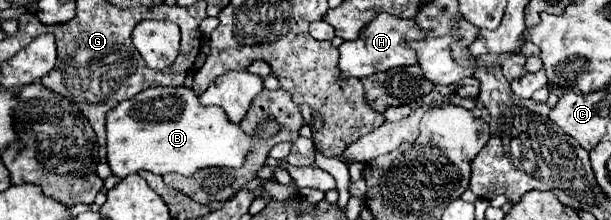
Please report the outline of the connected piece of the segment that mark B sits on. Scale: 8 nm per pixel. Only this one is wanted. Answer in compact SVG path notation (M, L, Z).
M157 86L157 88L147 88L139 92L137 96L123 100L117 108L113 108L107 114L107 160L119 178L135 174L139 170L149 170L153 174L181 174L181 176L193 176L195 172L203 168L217 168L217 166L229 166L229 168L239 168L245 160L245 156L253 150L253 144L257 140L271 138L281 130L281 124L273 118L267 116L259 126L255 128L255 134L249 136L241 130L241 124L229 122L225 112L219 106L203 106L199 102L199 94L193 92L187 86Z

